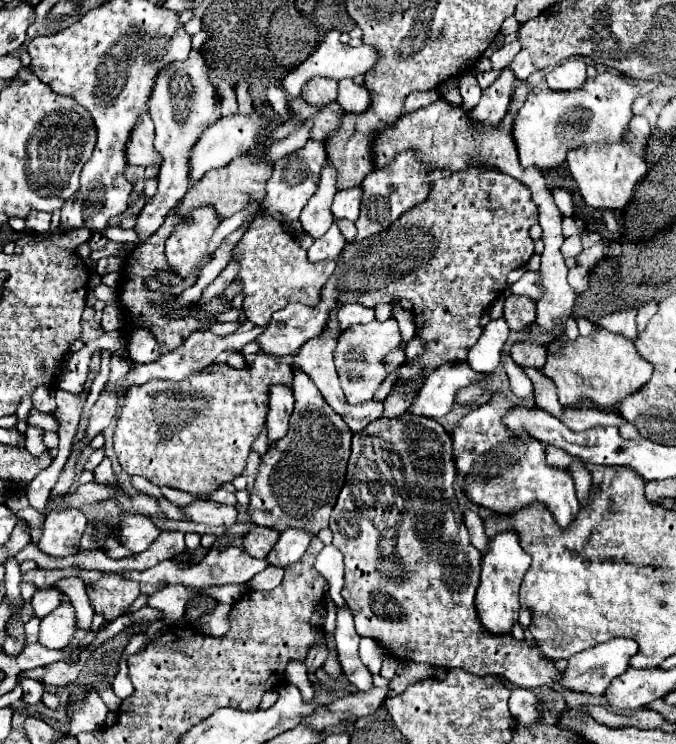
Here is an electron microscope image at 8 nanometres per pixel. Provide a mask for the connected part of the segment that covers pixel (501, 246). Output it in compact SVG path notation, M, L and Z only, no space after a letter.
M470 166L466 172L474 174L474 180L458 180L458 176L460 176L462 172L452 174L448 180L436 180L436 182L430 184L430 194L428 194L428 198L426 198L422 204L414 206L412 210L404 212L404 214L402 214L396 222L392 222L384 232L374 234L374 236L370 236L370 238L366 238L366 240L362 240L362 242L346 244L344 250L340 252L338 260L336 260L336 270L334 270L334 274L332 274L332 276L328 278L328 282L322 286L320 302L318 302L316 306L288 304L286 308L274 312L270 324L268 324L266 330L258 336L258 342L260 342L262 350L264 350L266 354L270 354L270 356L276 356L276 358L284 358L284 356L296 354L310 338L316 338L316 336L322 332L320 328L324 328L324 324L326 324L326 320L328 320L328 314L330 314L330 310L332 310L336 304L356 302L356 304L362 304L362 306L366 306L366 308L376 308L376 306L382 304L382 302L392 304L392 302L396 302L396 300L406 298L406 300L412 302L412 314L414 314L414 324L416 324L416 336L418 336L422 342L426 342L426 348L424 348L424 352L422 352L418 358L414 358L414 360L408 362L408 366L418 366L416 372L402 372L402 374L396 378L396 386L406 386L410 380L422 380L422 382L424 382L424 380L428 378L428 374L432 374L432 372L434 372L436 368L440 368L442 364L466 362L466 352L478 342L478 338L480 338L480 334L482 334L482 326L480 326L482 314L492 306L492 302L500 296L500 292L504 292L506 274L510 274L512 270L516 270L516 268L528 264L530 256L534 254L534 240L530 238L528 230L530 230L530 226L538 224L538 208L536 208L536 204L534 204L532 198L530 198L530 190L528 190L520 180L514 180L514 178L508 176L508 174L502 174L502 172L494 170L494 168L484 168L484 166Z

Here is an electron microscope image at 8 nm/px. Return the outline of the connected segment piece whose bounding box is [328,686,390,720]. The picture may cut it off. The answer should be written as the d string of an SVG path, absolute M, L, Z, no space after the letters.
M370 688L368 692L356 692L356 694L348 694L346 698L336 700L334 704L330 704L328 708L336 708L338 712L348 712L352 716L352 720L360 718L360 716L368 716L374 714L380 704L384 702L384 698L388 696L390 688Z

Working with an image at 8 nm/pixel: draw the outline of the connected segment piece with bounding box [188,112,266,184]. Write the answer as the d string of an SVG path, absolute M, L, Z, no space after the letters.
M252 112L250 116L236 114L236 116L220 118L216 124L206 128L206 132L198 138L198 142L190 150L190 160L188 160L190 184L196 184L208 170L228 166L236 156L246 154L256 144L256 138L260 136L260 128L264 128L264 126L266 126L266 120L260 116L260 112Z

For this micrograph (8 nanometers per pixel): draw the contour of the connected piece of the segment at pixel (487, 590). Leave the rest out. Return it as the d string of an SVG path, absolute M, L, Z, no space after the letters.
M502 532L490 540L490 548L482 558L482 576L474 604L482 626L488 628L488 632L492 632L494 636L510 634L512 626L518 622L520 612L518 590L528 568L530 568L530 556L520 548L518 536L514 532Z

